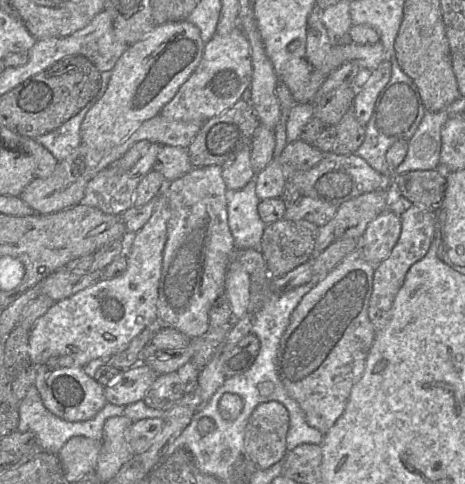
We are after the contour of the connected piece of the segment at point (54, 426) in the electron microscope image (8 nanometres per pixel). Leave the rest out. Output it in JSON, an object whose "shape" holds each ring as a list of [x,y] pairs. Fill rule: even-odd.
{"shape":[[[32,385],[26,396],[20,401],[18,405],[19,412],[19,424],[18,431],[34,432],[37,436],[37,444],[42,449],[42,451],[57,455],[61,448],[73,437],[82,436],[93,440],[101,441],[103,438],[103,428],[104,423],[107,419],[111,417],[124,415],[125,406],[116,406],[107,403],[98,414],[86,421],[70,422],[66,421],[48,410],[40,397],[40,394],[36,387]]]}

